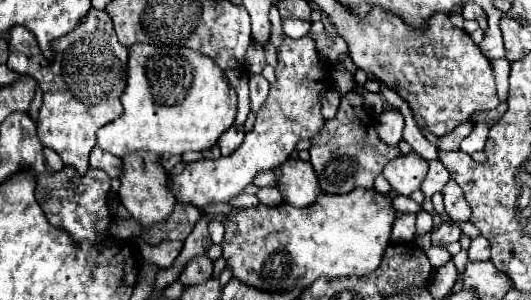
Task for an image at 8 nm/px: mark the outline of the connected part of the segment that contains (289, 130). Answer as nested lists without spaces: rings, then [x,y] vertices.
[[[285,36],[279,48],[279,64],[275,68],[277,82],[271,84],[267,102],[257,112],[253,130],[245,134],[243,144],[231,156],[217,160],[189,162],[181,174],[171,176],[167,184],[169,190],[175,194],[175,198],[179,202],[193,204],[199,210],[203,210],[209,204],[229,202],[231,198],[243,194],[243,190],[249,184],[253,184],[253,178],[259,172],[281,166],[291,156],[299,140],[313,138],[325,124],[321,116],[319,92],[331,86],[327,80],[323,80],[331,78],[331,68],[327,62],[321,60],[323,58],[317,54],[315,40],[311,36],[303,36],[299,40],[291,40]]]

